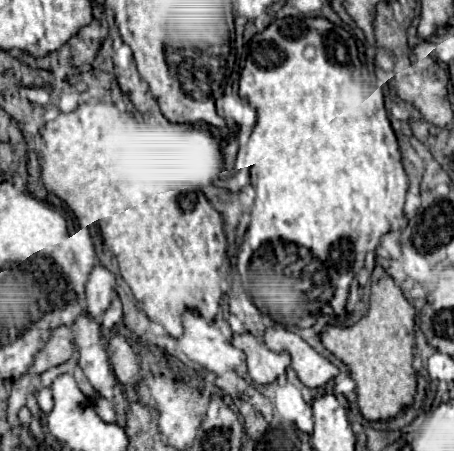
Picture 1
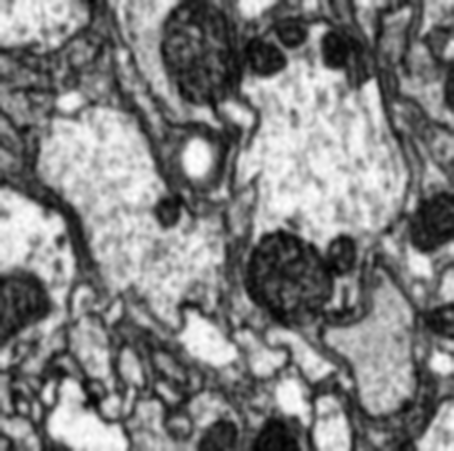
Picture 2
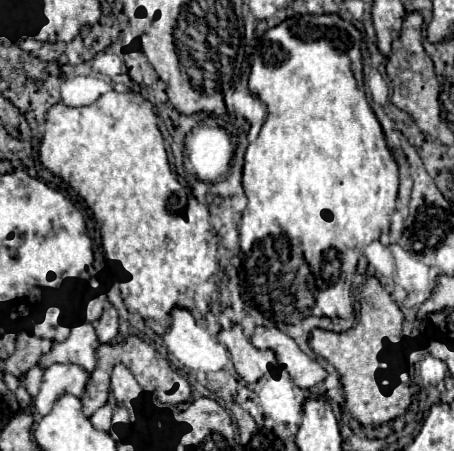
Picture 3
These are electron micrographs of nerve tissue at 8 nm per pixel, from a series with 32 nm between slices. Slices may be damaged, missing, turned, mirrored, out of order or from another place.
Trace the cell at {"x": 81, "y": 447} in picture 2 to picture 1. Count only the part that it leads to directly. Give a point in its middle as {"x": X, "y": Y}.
{"x": 72, "y": 422}

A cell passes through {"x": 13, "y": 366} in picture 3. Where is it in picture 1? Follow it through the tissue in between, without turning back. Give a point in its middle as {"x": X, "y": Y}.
{"x": 59, "y": 350}

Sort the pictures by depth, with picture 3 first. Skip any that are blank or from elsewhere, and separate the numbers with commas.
3, 2, 1

